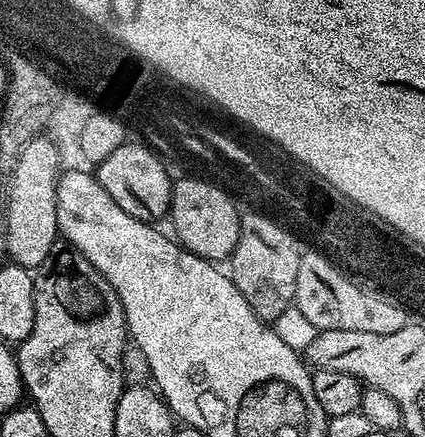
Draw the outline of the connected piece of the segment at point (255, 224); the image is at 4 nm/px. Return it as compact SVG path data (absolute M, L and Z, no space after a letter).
M259 213L242 218L240 240L228 259L228 273L258 319L273 324L280 312L295 305L296 276L300 272L304 250L298 247L297 240L293 238L295 235L285 225Z

